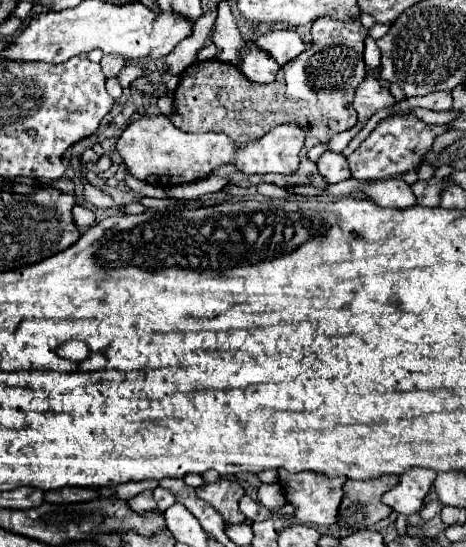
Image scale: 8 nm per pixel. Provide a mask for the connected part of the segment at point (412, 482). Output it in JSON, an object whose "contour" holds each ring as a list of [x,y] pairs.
{"contour":[[[410,468],[400,474],[398,484],[382,496],[382,502],[400,514],[414,514],[422,508],[424,498],[436,478],[434,470]]]}

